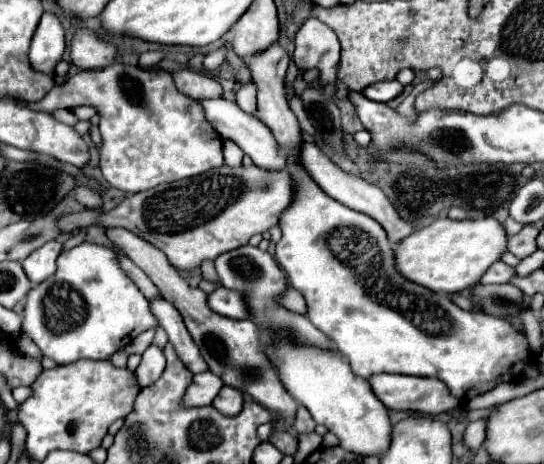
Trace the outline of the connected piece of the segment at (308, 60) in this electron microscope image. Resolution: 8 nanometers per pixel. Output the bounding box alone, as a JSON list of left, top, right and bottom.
[294,16,340,84]

